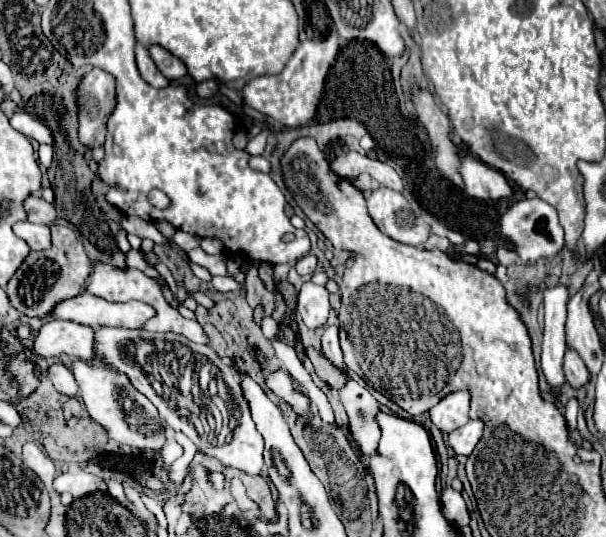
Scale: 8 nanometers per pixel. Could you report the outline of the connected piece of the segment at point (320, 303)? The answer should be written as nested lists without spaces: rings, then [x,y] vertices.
[[[311,281],[303,283],[297,293],[297,315],[309,329],[319,329],[327,323],[329,317],[329,293],[325,287],[315,285]]]

